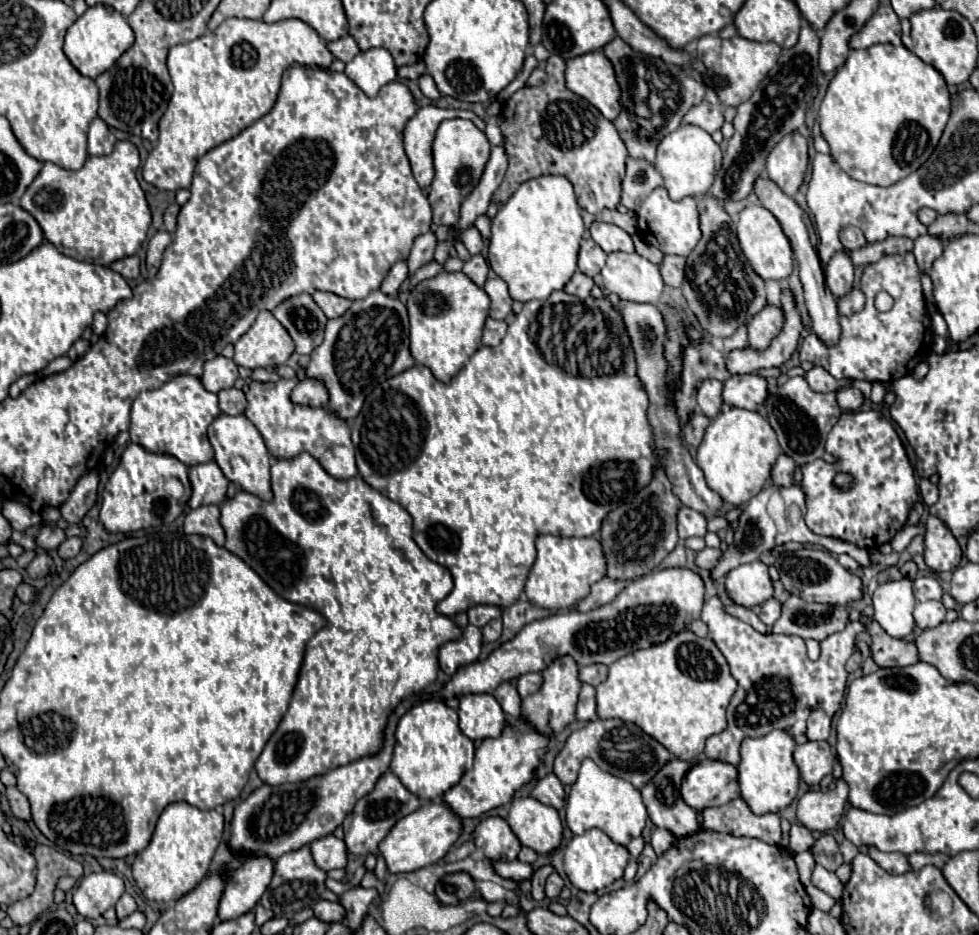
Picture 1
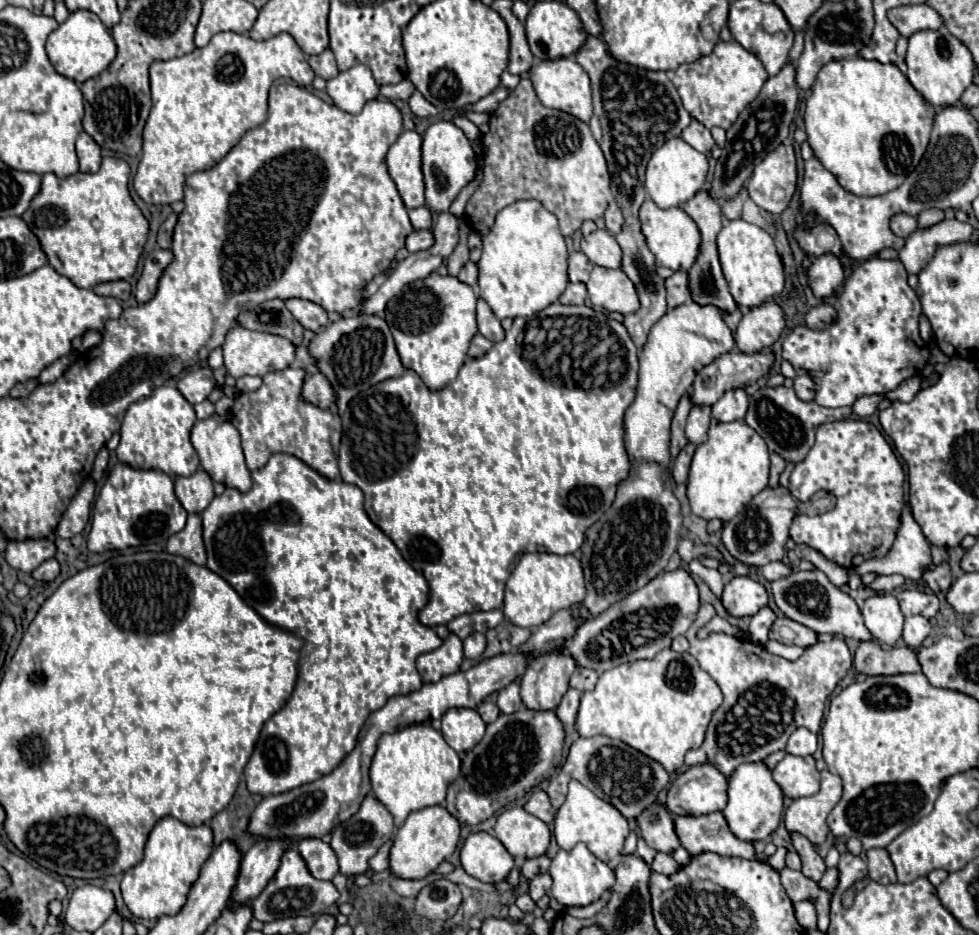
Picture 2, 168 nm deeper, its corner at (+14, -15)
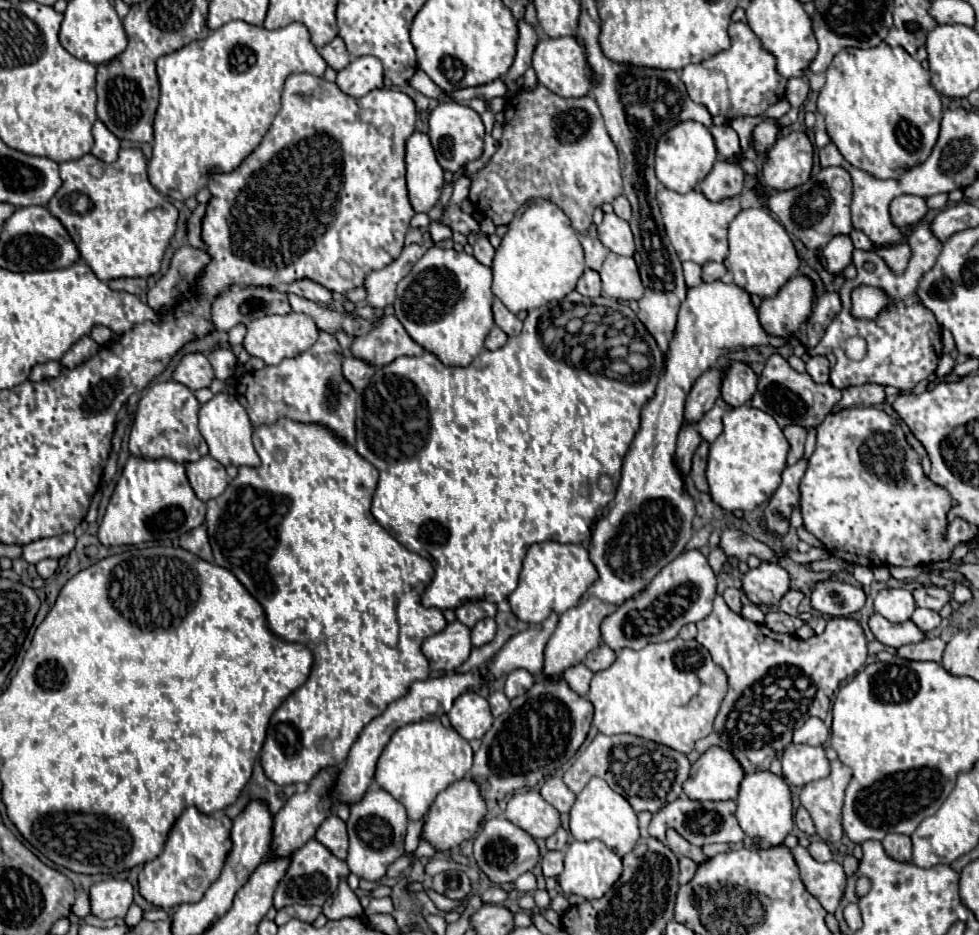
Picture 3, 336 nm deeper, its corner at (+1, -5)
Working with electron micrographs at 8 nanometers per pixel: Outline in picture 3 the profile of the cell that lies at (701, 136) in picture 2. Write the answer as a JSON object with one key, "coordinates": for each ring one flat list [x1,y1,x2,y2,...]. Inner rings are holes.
{"coordinates":[[711,126,709,128,713,138,715,138,715,146,719,150,719,154,725,158,725,160,737,160,735,154,741,150,739,148,739,138,735,134,735,130,731,126]]}

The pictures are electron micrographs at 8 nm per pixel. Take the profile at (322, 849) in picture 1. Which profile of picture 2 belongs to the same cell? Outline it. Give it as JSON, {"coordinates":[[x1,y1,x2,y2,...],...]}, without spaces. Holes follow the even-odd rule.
{"coordinates":[[316,838,316,840,300,840,300,844,296,844,296,848,302,854,302,858,306,860,308,870,314,878,332,880,338,874,338,860,336,860,336,854,332,852,330,844]]}

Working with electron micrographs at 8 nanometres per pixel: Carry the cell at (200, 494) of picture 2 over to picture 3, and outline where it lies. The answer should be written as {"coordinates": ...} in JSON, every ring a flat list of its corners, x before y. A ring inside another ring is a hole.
{"coordinates":[[209,454,197,462,185,464,185,470,187,470,187,478,189,478,193,492,203,502,217,498,225,490,225,486,229,484,229,476,225,472,225,466]]}

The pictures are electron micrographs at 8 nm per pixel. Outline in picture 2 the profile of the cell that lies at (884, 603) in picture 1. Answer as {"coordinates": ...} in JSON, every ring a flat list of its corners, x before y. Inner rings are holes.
{"coordinates":[[876,594,868,598,862,606,862,616,866,628,878,640,878,644,894,646,896,640,900,640,904,614,892,594]]}

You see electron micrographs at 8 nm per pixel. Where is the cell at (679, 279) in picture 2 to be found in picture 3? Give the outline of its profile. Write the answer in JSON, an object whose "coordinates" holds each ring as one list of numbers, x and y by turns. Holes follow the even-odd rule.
{"coordinates":[[705,262,701,266,701,280,703,282,715,282,725,274,725,266,717,264,717,262]]}

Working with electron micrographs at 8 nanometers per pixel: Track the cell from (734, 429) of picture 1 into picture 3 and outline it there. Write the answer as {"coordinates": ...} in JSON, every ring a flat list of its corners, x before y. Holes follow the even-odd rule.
{"coordinates":[[751,404,731,408,723,416,723,432,711,444,707,460,707,482,711,500,725,512,753,510,767,502,781,484,789,444,775,418,753,408]]}

